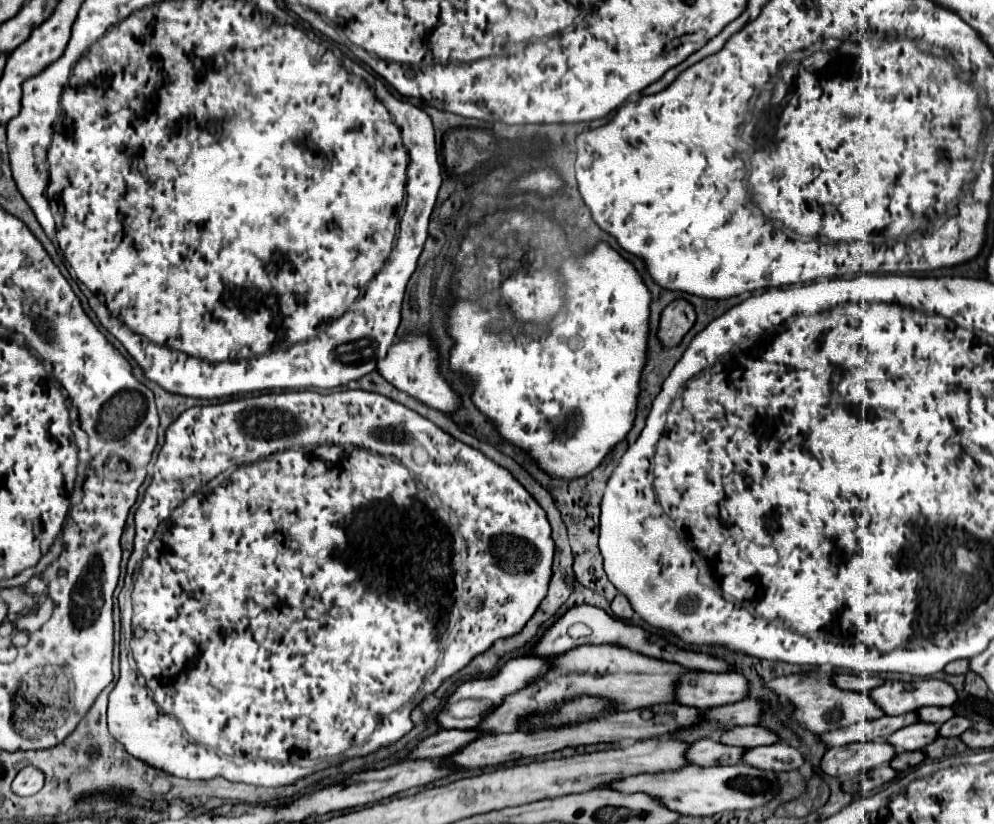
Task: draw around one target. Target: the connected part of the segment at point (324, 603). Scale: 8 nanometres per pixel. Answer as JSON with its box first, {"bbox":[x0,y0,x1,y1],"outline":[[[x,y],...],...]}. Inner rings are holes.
{"bbox":[108,391,554,787],"outline":[[[286,391],[242,397],[184,411],[166,431],[166,441],[154,463],[152,483],[144,493],[134,521],[134,553],[129,558],[124,587],[119,595],[120,607],[123,609],[134,584],[134,637],[128,647],[125,644],[121,646],[120,676],[108,695],[108,729],[130,755],[156,769],[164,769],[170,775],[186,779],[212,779],[222,775],[234,783],[242,781],[248,785],[280,787],[306,777],[312,771],[360,755],[360,751],[352,751],[356,745],[368,745],[368,753],[372,753],[386,743],[398,741],[412,729],[410,713],[416,705],[420,705],[424,695],[432,693],[446,677],[466,667],[472,657],[490,649],[496,639],[510,637],[526,625],[546,597],[548,581],[552,577],[554,541],[550,537],[546,513],[532,499],[532,495],[522,489],[510,471],[496,465],[474,447],[456,441],[452,435],[444,433],[416,411],[370,391]],[[346,527],[356,527],[352,529],[352,539],[344,539]],[[139,564],[138,577],[134,583],[133,573]],[[446,623],[450,631],[458,631],[450,643],[444,641]],[[136,669],[144,681],[138,681]]]}

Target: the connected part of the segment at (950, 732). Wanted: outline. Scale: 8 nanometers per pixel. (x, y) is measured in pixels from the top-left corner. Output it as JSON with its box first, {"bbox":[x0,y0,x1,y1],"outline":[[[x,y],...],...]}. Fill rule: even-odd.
{"bbox":[940,717,972,737],"outline":[[[952,717],[950,721],[940,725],[940,735],[942,737],[960,737],[970,727],[972,727],[970,719],[966,719],[966,717]]]}

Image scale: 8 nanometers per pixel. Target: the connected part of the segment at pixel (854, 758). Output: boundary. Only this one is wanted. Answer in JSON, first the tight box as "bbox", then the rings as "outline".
{"bbox":[822,739,896,777],"outline":[[[884,739],[868,743],[850,743],[828,749],[822,759],[822,771],[832,777],[854,775],[890,763],[894,755],[896,749],[892,749],[892,745],[888,745]]]}

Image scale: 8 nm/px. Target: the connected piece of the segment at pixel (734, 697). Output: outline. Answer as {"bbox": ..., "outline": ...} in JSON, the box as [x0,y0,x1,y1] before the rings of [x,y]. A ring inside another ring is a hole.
{"bbox":[676,673,750,709],"outline":[[[688,673],[680,679],[676,699],[680,705],[712,709],[742,701],[748,695],[750,683],[738,673]]]}

